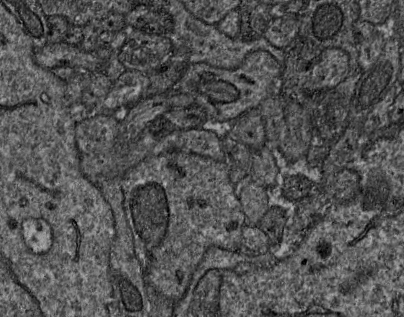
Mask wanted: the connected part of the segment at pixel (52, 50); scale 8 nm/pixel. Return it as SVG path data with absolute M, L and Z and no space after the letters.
M64 41L47 43L44 47L35 49L34 60L37 65L47 70L69 66L94 73L104 72L106 68L106 61L98 58L94 52L85 52L78 46L72 46Z

